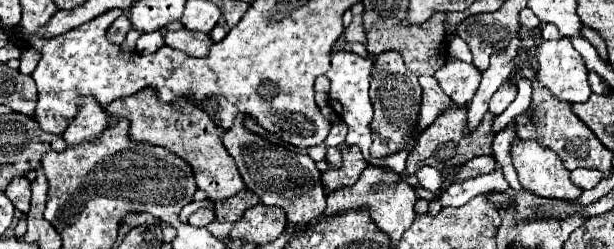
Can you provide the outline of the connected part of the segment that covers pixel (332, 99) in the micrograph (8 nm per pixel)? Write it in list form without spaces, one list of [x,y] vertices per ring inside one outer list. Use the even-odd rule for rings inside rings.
[[[333,52],[331,54],[331,68],[325,74],[331,82],[331,90],[329,90],[329,104],[331,108],[345,120],[345,124],[349,126],[349,134],[347,134],[347,144],[357,144],[365,156],[365,160],[373,160],[369,154],[369,146],[371,146],[371,118],[373,118],[373,106],[369,100],[369,72],[371,72],[373,60],[371,58],[363,58],[355,52]]]

